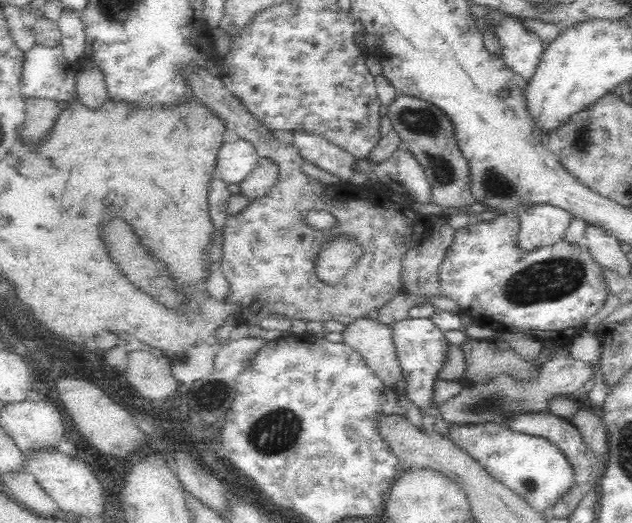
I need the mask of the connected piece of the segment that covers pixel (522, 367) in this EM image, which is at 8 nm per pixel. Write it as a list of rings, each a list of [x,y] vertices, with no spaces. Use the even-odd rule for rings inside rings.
[[[469,339],[463,349],[469,359],[469,369],[461,379],[463,385],[489,381],[501,371],[521,377],[529,377],[535,371],[535,363],[523,359],[513,345],[503,339]]]

